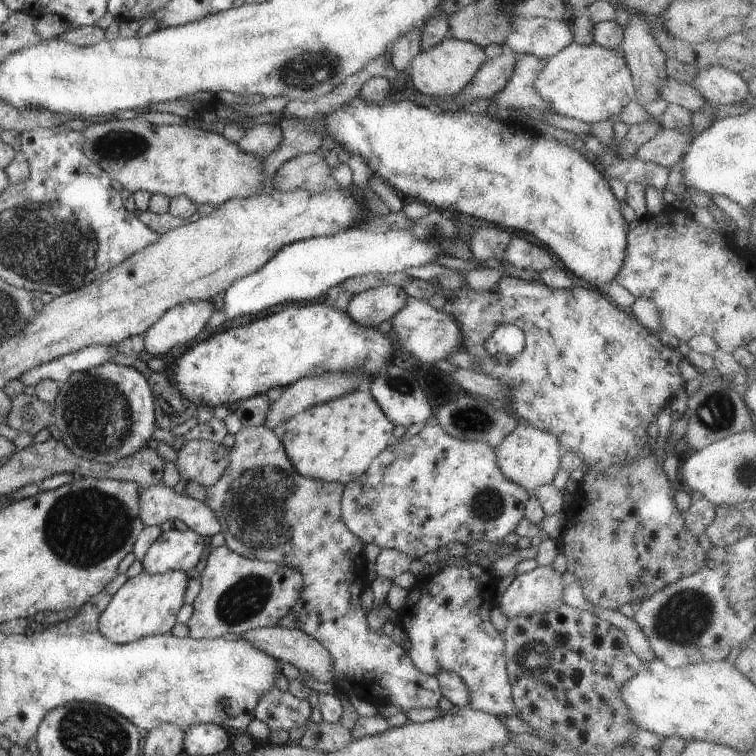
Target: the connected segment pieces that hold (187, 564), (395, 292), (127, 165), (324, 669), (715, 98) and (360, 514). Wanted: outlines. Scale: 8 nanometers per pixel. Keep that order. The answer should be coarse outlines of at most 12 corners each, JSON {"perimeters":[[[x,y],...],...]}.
{"perimeters":[[[192,530],[160,532],[143,572],[190,571],[205,539]],[[379,285],[351,294],[344,309],[375,328],[403,308],[400,287]],[[90,121],[84,154],[129,193],[216,207],[263,188],[218,133]],[[255,628],[239,638],[291,664],[319,684],[332,682],[333,658],[299,629]],[[698,70],[691,85],[713,105],[750,100],[739,73]],[[434,414],[344,484],[364,545],[411,559],[514,532],[531,494]]]}

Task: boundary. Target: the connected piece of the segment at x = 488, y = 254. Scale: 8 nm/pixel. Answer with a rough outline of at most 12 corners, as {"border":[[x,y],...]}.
{"border":[[475,227],[468,247],[474,258],[499,259],[511,236]]}

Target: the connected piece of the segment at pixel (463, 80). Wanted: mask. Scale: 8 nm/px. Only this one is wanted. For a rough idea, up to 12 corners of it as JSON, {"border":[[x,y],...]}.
{"border":[[469,40],[420,50],[407,77],[423,100],[443,104],[486,57]]}

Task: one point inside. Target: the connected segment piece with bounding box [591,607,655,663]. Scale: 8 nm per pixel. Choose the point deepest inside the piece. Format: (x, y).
(637, 641)

